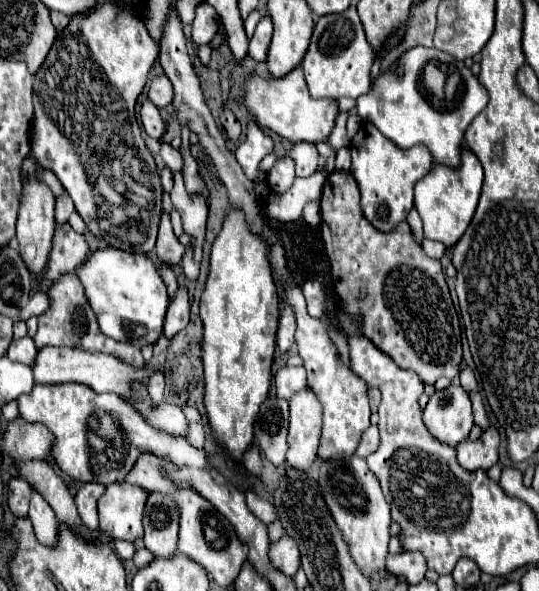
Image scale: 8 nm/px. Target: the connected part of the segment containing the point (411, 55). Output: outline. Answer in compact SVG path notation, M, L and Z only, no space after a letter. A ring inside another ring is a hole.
M411 47L403 55L405 73L403 77L385 73L377 77L377 83L373 91L357 99L357 111L365 121L371 121L387 139L391 139L397 147L409 149L411 145L423 143L435 163L447 165L447 167L459 167L461 165L461 151L465 147L465 129L473 121L473 117L485 109L489 97L487 91L481 87L479 77L471 73L471 69L465 67L463 61L451 59L447 53L441 53L439 49L429 47ZM429 61L437 61L439 65L455 65L455 93L453 103L445 103L445 107L435 109L423 95L423 89L419 85L419 73Z

